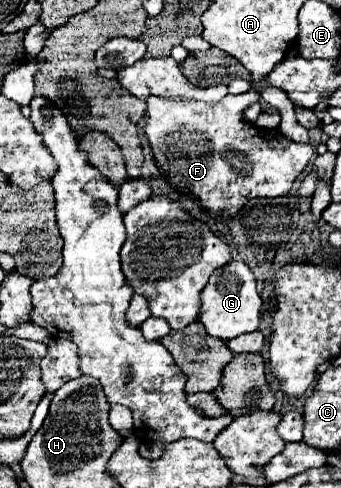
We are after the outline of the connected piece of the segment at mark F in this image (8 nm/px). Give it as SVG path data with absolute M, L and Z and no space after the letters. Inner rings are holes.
M249 90L239 96L227 94L221 102L215 102L215 104L173 102L157 96L147 98L147 108L145 108L147 122L143 132L149 140L159 172L165 176L167 184L173 190L193 196L199 202L199 208L209 212L209 216L213 218L233 218L243 208L243 204L251 198L287 196L293 182L307 168L314 154L311 144L291 142L277 130L263 130L245 122L243 110L257 100L259 100L259 94L255 90Z

